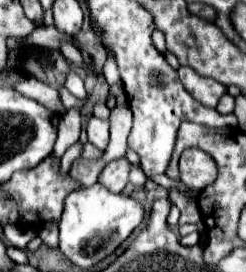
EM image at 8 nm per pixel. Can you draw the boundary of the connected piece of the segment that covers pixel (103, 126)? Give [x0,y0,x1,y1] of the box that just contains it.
[86,116,109,151]

